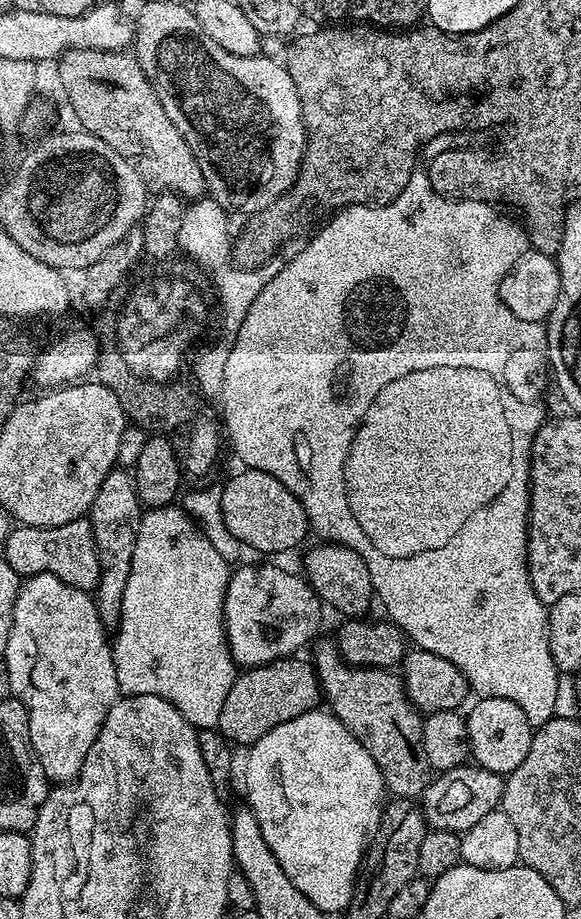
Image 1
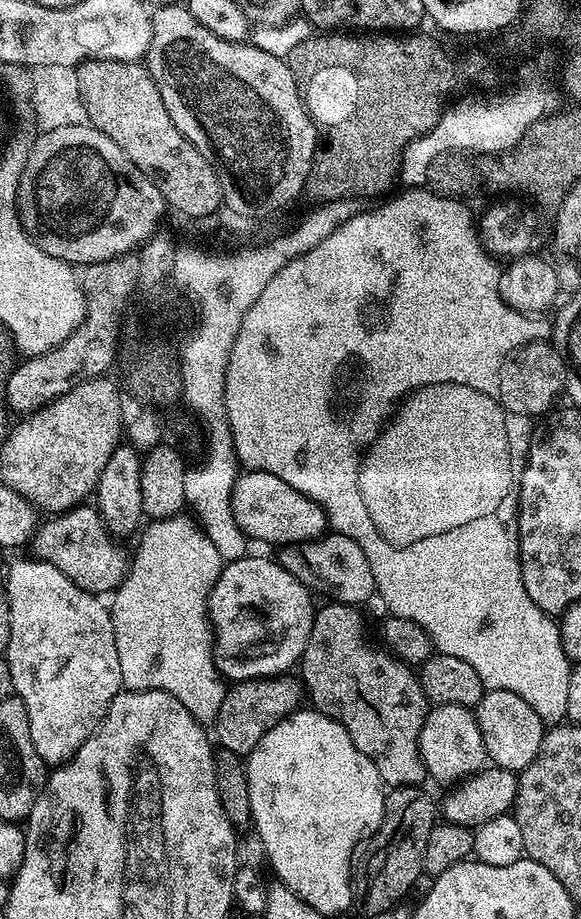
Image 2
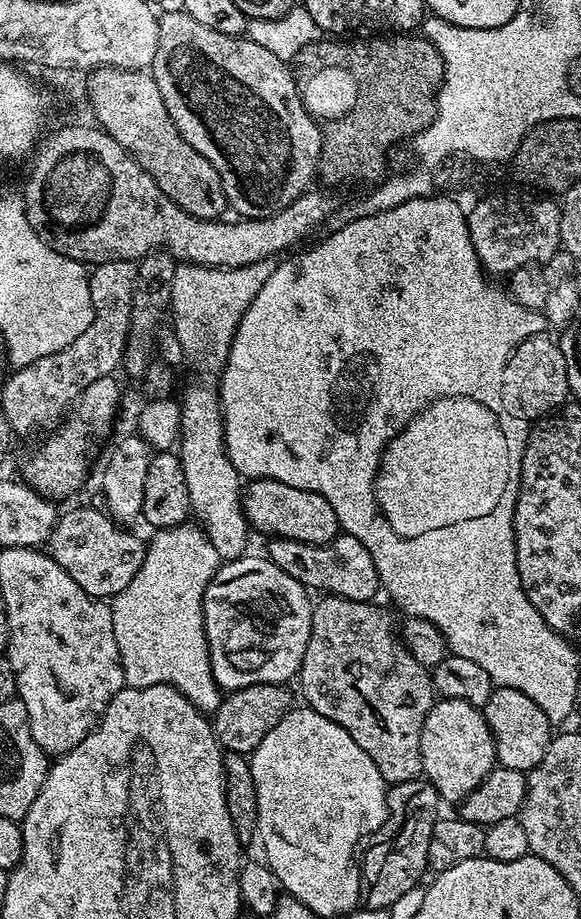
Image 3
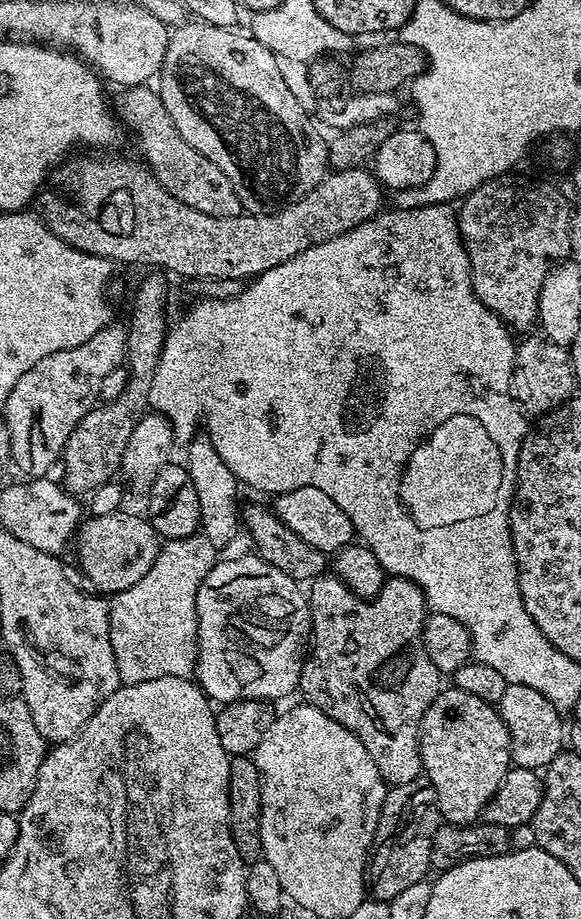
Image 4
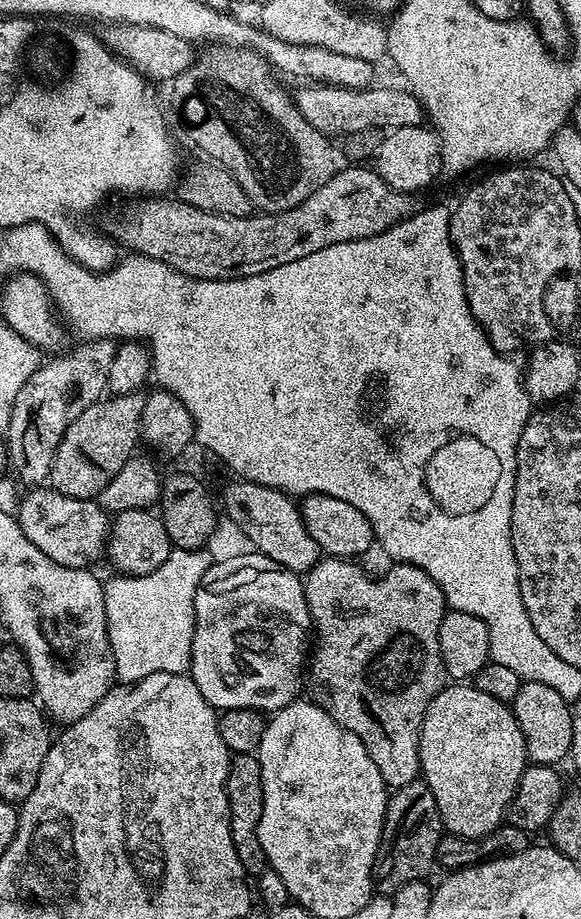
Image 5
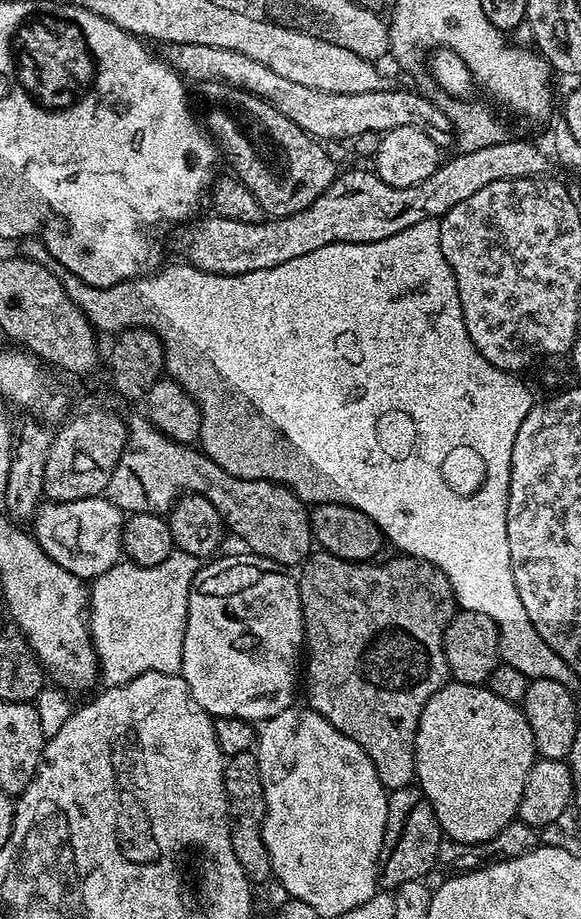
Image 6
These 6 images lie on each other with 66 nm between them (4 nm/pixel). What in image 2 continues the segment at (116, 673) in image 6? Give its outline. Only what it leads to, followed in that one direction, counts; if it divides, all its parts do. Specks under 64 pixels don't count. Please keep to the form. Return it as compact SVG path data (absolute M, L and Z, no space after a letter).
M172 520L152 522L147 526L148 529L145 527L139 533L136 557L131 557L125 578L110 600L114 642L118 646L124 688L129 692L169 692L190 710L190 714L194 714L196 720L208 726L218 718L226 691L225 677L221 676L216 664L214 637L208 619L208 596L214 583L214 553L207 546L180 548L180 532L172 528Z

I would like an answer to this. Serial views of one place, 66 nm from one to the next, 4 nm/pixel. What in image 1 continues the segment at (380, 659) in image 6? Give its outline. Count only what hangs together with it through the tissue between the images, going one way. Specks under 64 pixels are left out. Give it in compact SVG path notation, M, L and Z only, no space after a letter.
M330 639L324 640L320 645L317 643L316 660L314 667L316 677L320 680L320 690L323 699L328 700L327 707L332 715L339 718L349 730L362 742L366 754L374 758L378 770L384 779L385 789L396 798L420 798L423 797L428 785L434 779L434 770L426 758L424 749L424 721L421 713L417 712L412 705L412 701L406 695L403 679L399 675L395 676L395 671L386 668L354 668L347 664L336 649L335 643Z

